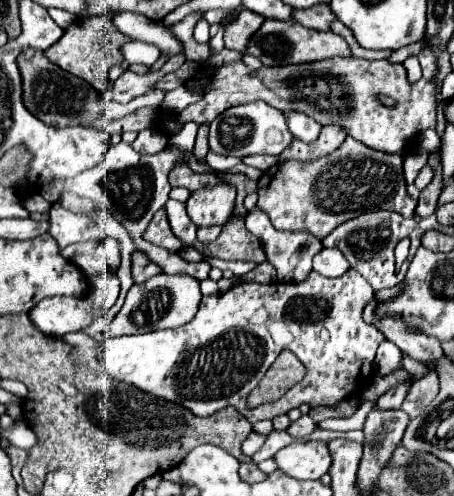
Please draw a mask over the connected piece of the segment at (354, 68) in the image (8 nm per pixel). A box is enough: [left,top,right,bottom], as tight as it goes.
[176,57,436,153]

